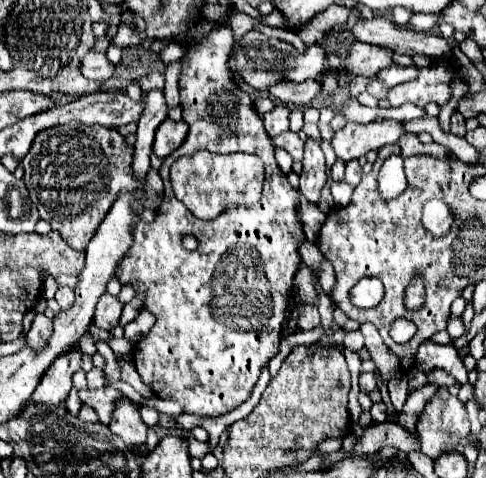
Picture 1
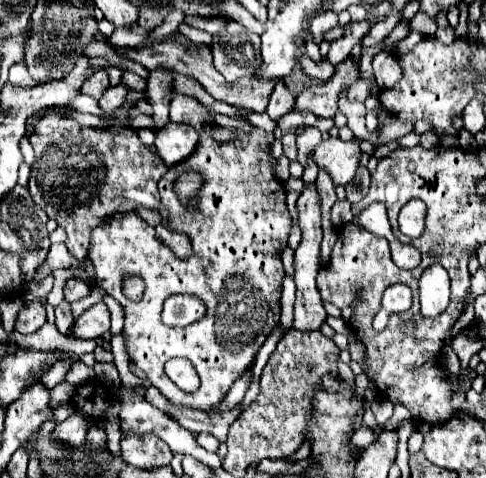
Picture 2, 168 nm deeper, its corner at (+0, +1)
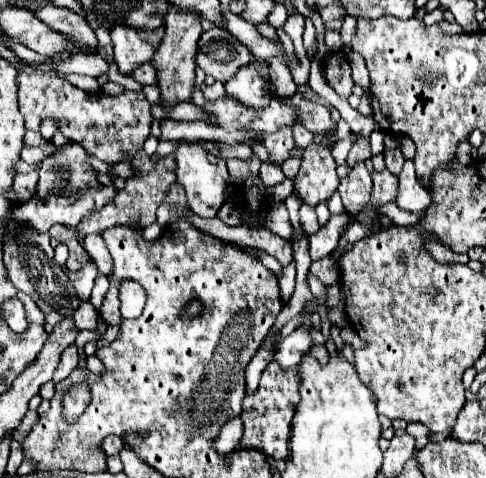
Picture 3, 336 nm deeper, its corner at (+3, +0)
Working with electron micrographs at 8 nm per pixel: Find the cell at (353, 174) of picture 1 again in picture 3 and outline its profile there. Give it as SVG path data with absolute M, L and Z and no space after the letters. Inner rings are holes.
M358 162L352 168L352 172L346 178L342 178L342 182L338 186L344 208L350 216L358 214L366 206L366 202L370 200L370 190L372 190L370 172L364 166L364 162Z

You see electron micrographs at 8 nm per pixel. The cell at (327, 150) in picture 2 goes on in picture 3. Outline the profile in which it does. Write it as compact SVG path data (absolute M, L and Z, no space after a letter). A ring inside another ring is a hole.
M310 142L304 150L300 172L294 178L294 190L300 194L302 202L316 206L318 202L326 202L336 192L338 184L340 176L330 148L324 142Z

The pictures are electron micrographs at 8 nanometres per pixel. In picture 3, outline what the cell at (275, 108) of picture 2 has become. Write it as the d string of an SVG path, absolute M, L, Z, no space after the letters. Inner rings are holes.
M270 58L270 82L272 82L274 94L280 96L282 100L288 100L298 92L284 58Z

